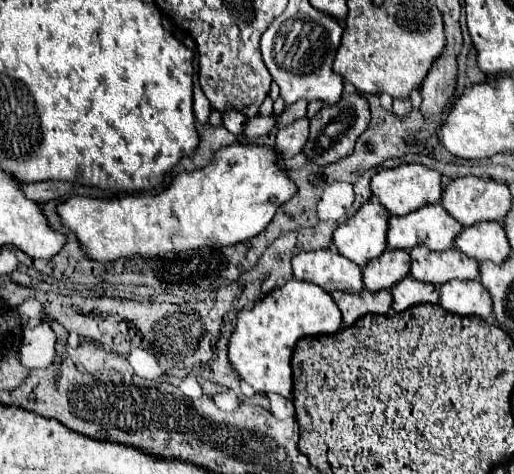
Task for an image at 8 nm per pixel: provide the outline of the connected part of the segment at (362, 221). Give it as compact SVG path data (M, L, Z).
M379 201L363 203L353 217L333 231L337 251L359 267L379 257L387 249L387 217L389 213Z

